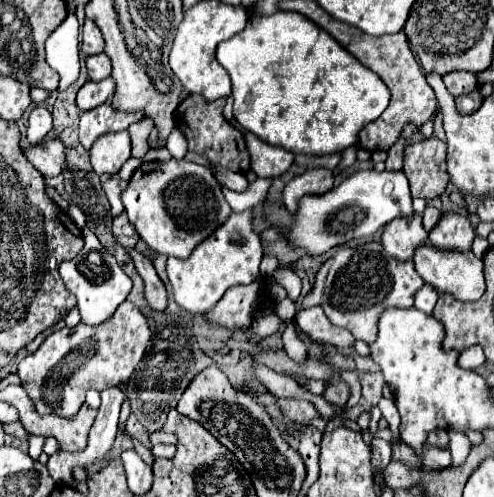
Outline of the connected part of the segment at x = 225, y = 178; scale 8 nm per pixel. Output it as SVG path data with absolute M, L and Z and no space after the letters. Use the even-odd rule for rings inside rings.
M217 167L215 179L217 179L223 187L227 187L227 189L231 189L231 191L245 191L245 189L247 189L247 179L245 179L243 173L235 173L235 171L219 169L219 167Z

